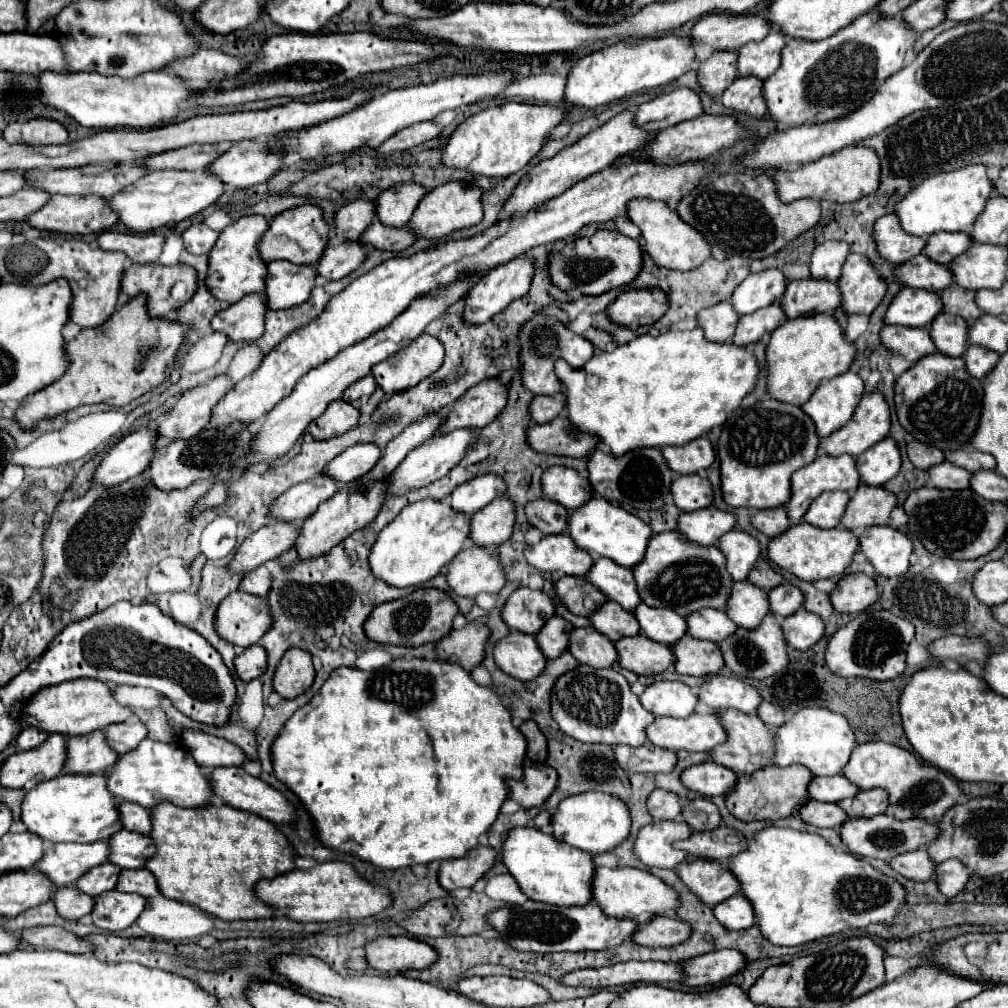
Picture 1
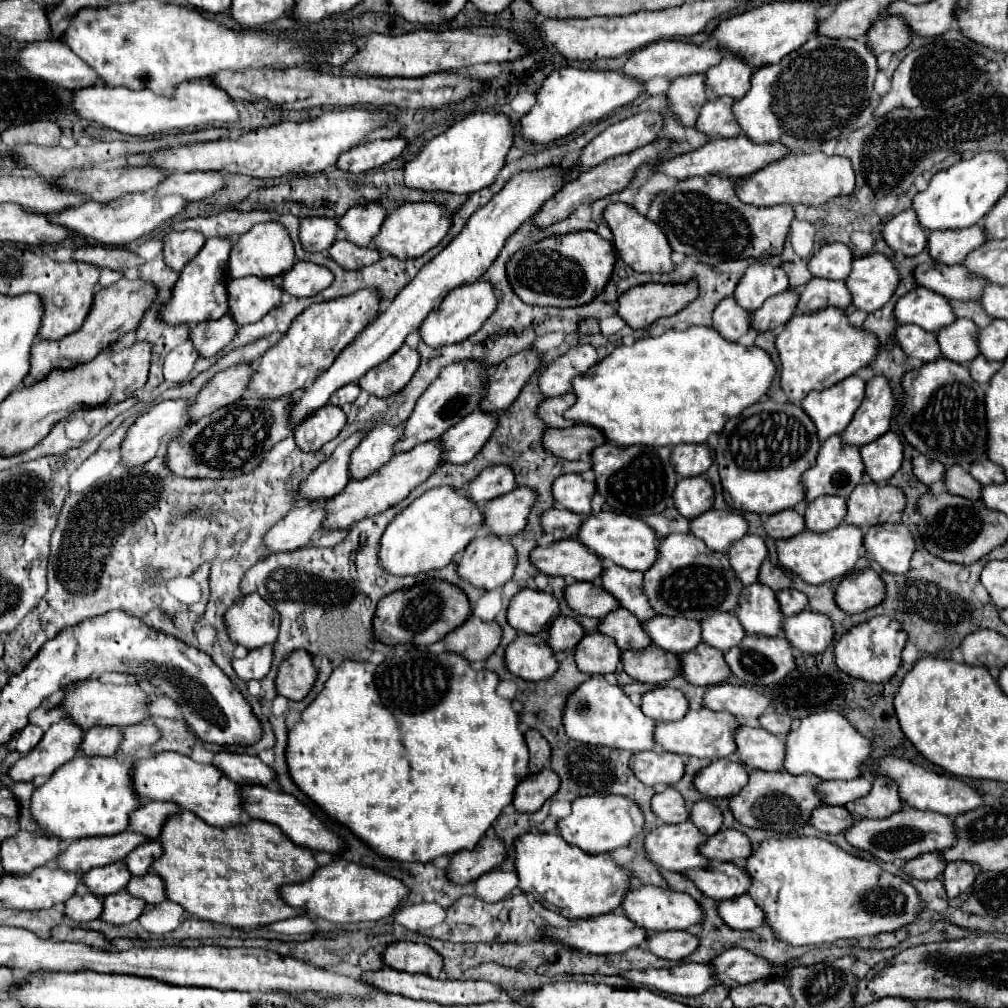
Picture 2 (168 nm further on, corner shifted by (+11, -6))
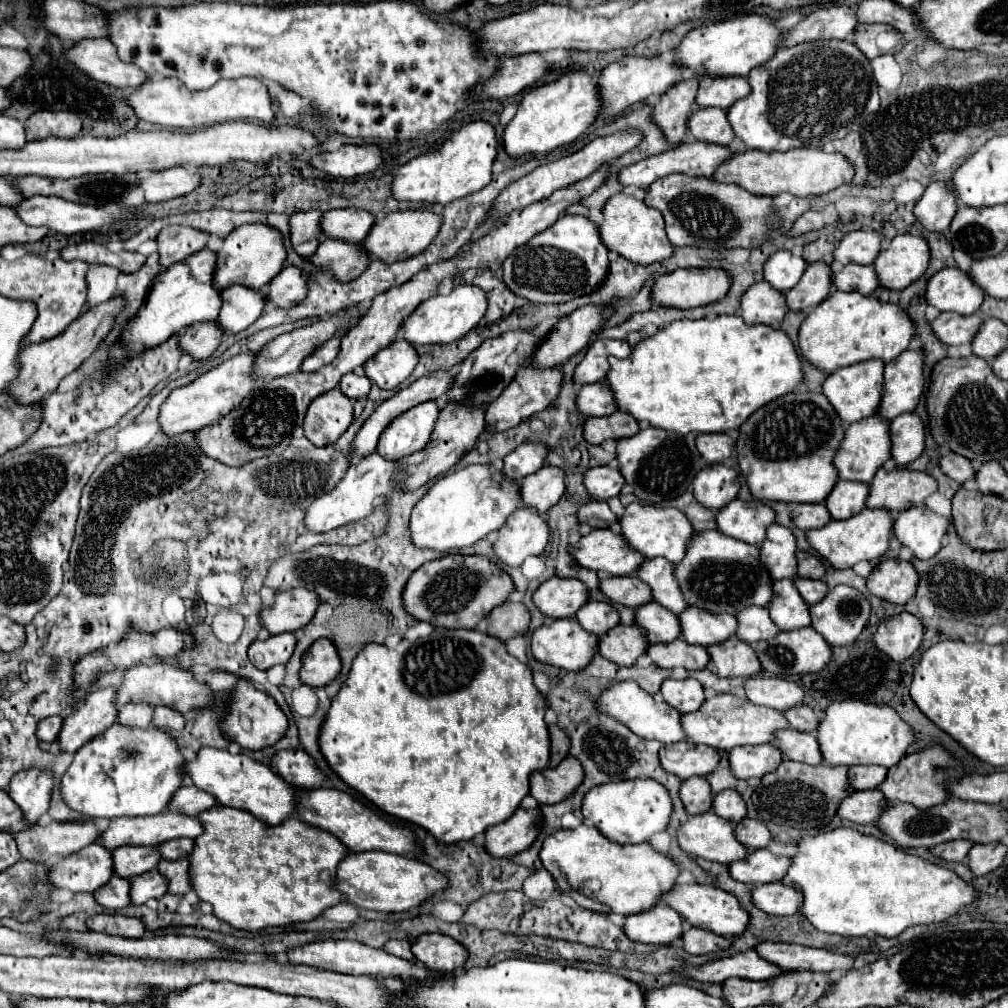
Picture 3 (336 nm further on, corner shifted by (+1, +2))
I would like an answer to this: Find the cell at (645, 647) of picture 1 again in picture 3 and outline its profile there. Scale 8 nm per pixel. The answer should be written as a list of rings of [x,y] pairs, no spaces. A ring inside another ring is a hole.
[[[682,637],[672,643],[650,645],[648,655],[658,667],[664,667],[664,669],[674,669],[674,667],[684,667],[686,671],[706,669],[710,661],[710,655],[704,647],[688,645]]]

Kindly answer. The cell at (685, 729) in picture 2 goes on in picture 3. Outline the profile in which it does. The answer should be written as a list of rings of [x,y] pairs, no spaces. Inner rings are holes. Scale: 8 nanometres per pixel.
[[[722,693],[712,699],[706,699],[698,711],[682,715],[682,727],[686,731],[688,741],[704,743],[704,745],[716,747],[718,751],[730,751],[732,747],[738,747],[738,745],[770,743],[774,741],[776,731],[788,729],[790,723],[786,721],[784,713],[778,709],[760,707],[750,703],[746,697]]]

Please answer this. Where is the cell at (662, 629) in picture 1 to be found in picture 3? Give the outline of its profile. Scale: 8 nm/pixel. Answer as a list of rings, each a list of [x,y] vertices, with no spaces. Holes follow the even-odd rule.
[[[688,607],[680,615],[680,623],[682,623],[682,637],[690,641],[690,645],[702,645],[702,647],[722,643],[738,629],[738,621],[734,615],[710,613],[698,607]]]

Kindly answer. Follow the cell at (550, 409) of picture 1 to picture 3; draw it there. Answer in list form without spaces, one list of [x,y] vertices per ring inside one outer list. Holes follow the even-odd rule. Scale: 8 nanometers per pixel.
[[[590,383],[582,385],[578,393],[578,409],[586,417],[602,417],[602,415],[612,415],[618,411],[618,405],[614,401],[612,391],[608,389],[608,383]]]

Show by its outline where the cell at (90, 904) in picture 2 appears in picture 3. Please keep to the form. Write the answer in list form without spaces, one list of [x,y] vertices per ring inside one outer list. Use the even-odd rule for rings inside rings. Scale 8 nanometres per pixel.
[[[114,875],[106,885],[94,891],[94,897],[106,909],[124,909],[130,905],[130,881]]]

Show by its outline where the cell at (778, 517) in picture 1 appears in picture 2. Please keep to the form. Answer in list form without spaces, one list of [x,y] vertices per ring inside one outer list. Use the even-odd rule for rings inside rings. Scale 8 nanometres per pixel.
[[[786,509],[776,515],[764,517],[762,527],[772,539],[790,539],[804,529],[804,517],[798,511]]]

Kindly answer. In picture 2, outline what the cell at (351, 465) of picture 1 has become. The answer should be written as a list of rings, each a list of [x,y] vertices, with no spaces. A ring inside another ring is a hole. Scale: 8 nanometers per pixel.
[[[380,425],[364,435],[350,457],[350,479],[366,479],[392,457],[392,445],[400,439],[402,427]]]

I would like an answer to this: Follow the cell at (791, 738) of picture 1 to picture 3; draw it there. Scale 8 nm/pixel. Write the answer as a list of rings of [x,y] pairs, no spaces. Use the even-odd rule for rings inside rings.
[[[834,701],[818,727],[818,743],[828,765],[896,765],[914,743],[914,729],[890,705]]]

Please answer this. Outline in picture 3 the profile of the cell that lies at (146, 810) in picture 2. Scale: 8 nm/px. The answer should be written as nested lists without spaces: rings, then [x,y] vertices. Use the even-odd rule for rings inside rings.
[[[196,785],[182,787],[170,803],[170,811],[180,811],[180,813],[186,813],[192,817],[200,815],[212,807],[218,807],[218,801],[214,801],[210,797],[210,793],[202,793],[202,789],[198,789]]]

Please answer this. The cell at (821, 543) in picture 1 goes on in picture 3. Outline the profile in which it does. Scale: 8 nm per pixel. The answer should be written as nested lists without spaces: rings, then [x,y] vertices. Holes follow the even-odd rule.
[[[862,509],[858,515],[844,519],[844,521],[830,521],[828,525],[808,531],[808,541],[810,545],[818,551],[820,557],[824,557],[828,563],[832,563],[838,569],[848,569],[852,565],[856,565],[858,561],[874,561],[880,559],[888,547],[890,547],[890,539],[894,537],[892,531],[894,525],[894,517],[888,509]]]

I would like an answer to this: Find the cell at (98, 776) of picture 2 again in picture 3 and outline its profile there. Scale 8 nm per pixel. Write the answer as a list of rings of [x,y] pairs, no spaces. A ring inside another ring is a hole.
[[[116,721],[74,753],[74,761],[62,777],[62,797],[74,811],[90,819],[158,815],[168,809],[174,793],[182,787],[182,765],[184,757],[170,731],[130,729]]]

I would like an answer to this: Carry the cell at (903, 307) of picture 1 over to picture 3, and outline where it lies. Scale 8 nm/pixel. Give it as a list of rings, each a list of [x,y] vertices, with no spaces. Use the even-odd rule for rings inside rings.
[[[946,267],[938,271],[926,289],[928,305],[934,305],[938,311],[954,311],[958,315],[978,313],[986,293],[974,283],[974,279],[958,269]]]

